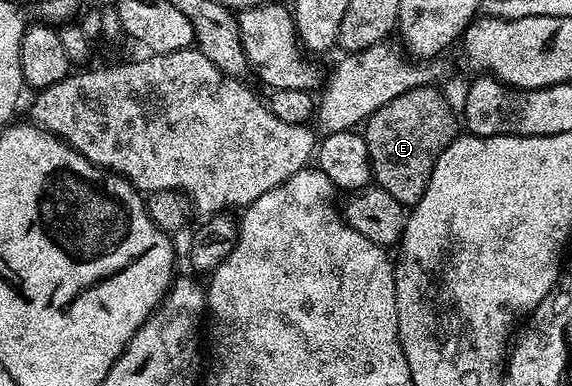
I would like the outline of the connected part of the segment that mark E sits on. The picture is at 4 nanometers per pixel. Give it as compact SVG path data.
M440 87L409 88L399 98L391 98L382 108L377 108L363 124L363 135L367 142L367 150L373 167L373 180L376 187L387 190L391 198L399 203L412 206L423 198L423 190L427 190L427 182L431 178L431 170L443 154L443 150L459 135L459 116L453 113L454 105L446 100Z

